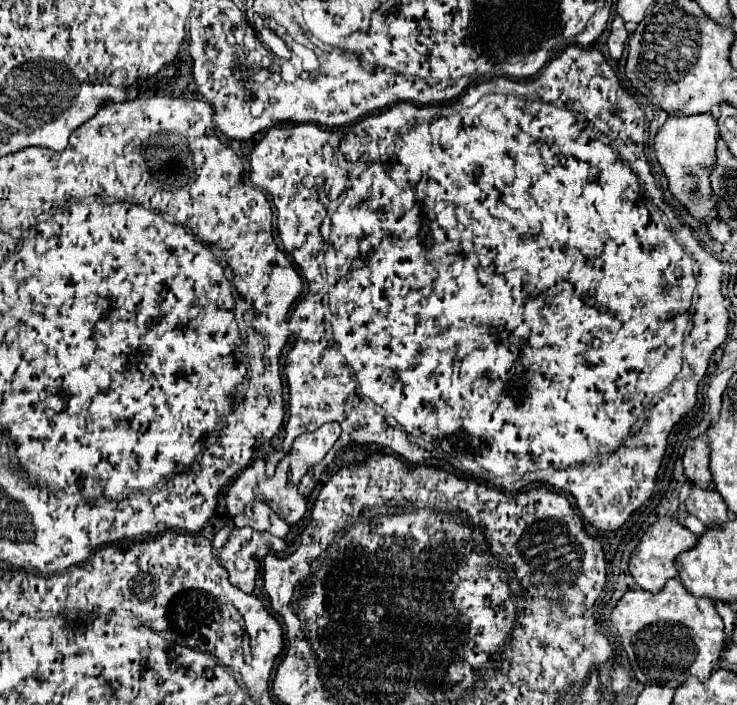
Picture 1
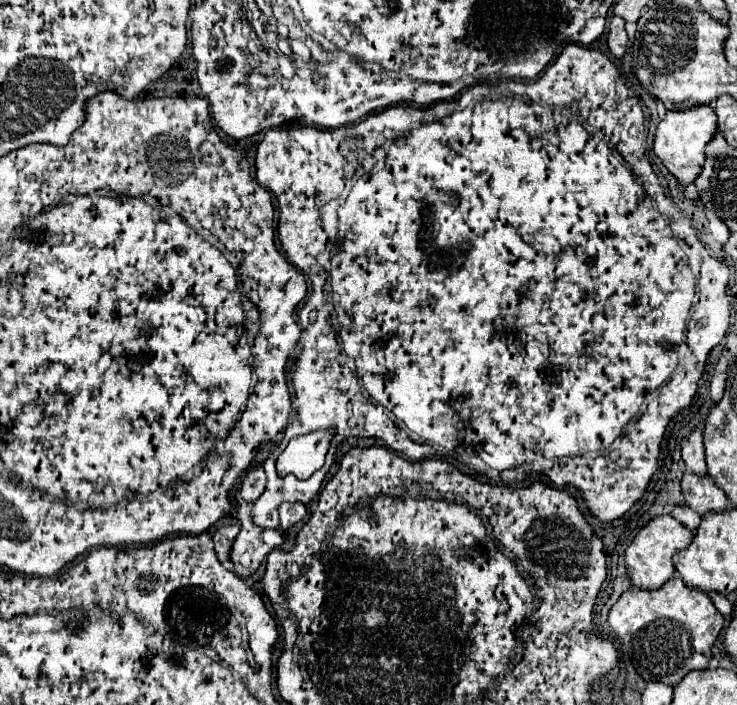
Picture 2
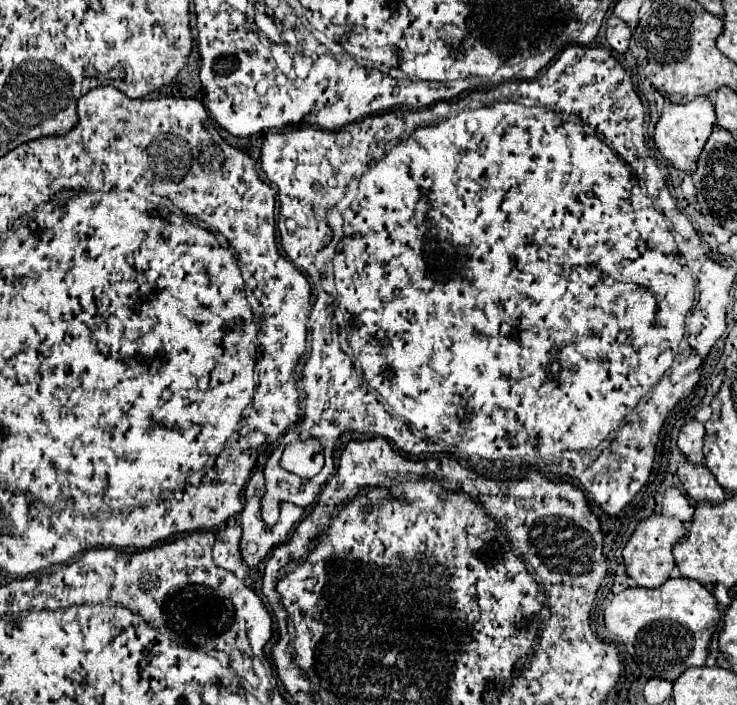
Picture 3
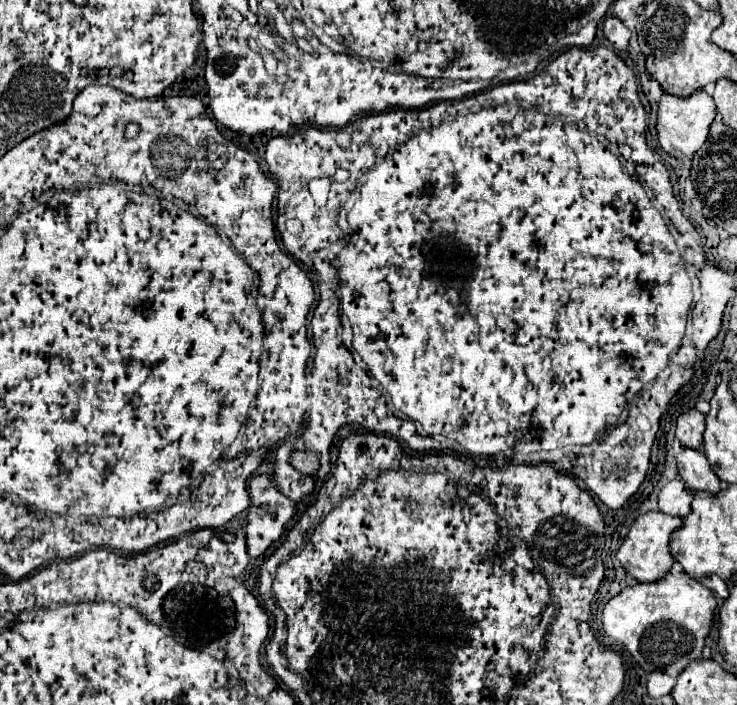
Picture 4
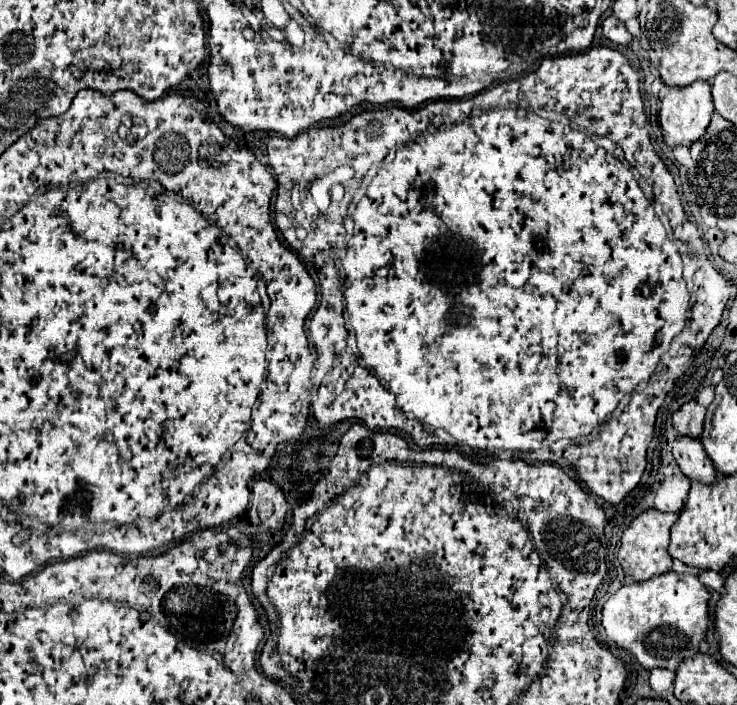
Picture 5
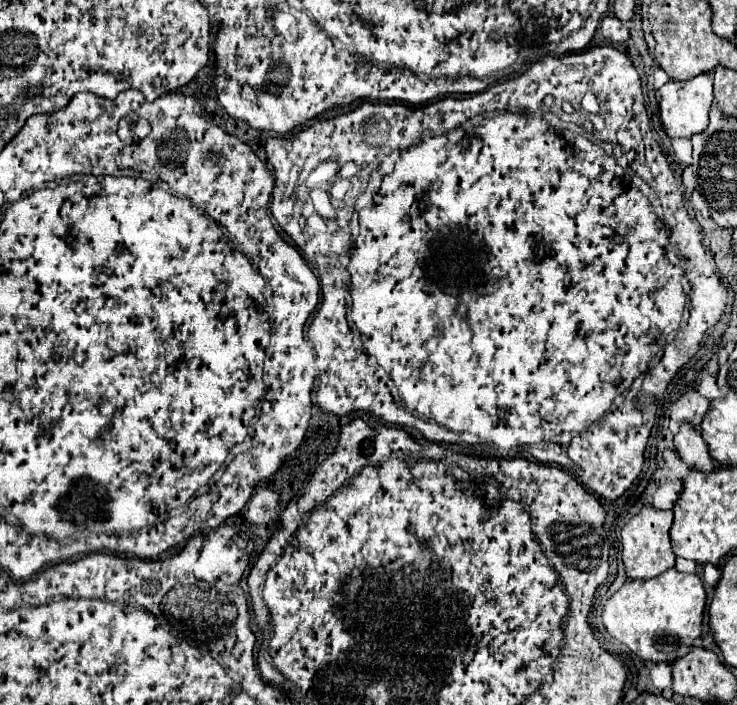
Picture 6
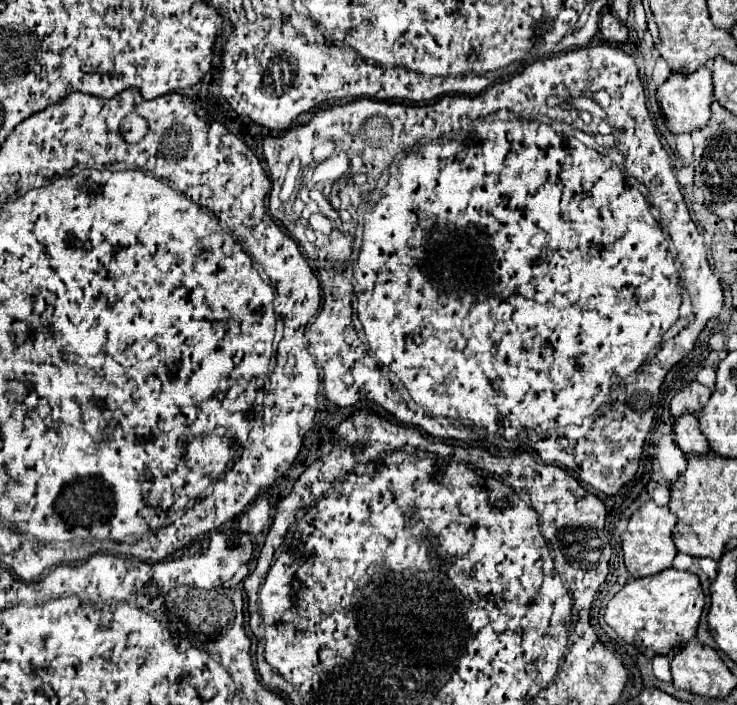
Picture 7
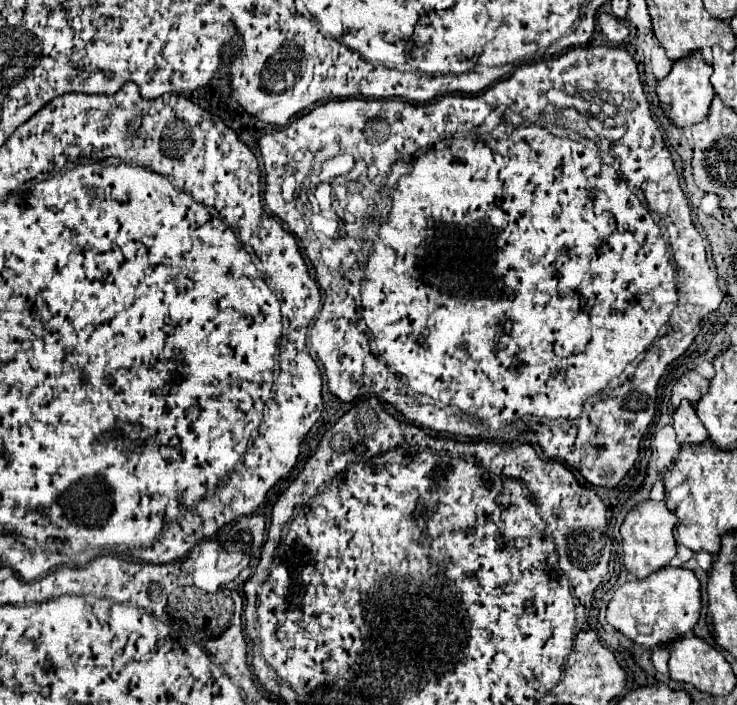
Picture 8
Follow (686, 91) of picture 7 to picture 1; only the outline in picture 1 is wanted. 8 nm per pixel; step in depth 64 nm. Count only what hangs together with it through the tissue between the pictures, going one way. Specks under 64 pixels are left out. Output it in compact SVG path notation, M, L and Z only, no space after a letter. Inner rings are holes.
M694 114L694 116L668 116L664 126L654 138L656 158L668 176L670 192L680 200L682 206L688 208L698 220L708 224L716 218L716 202L712 200L712 190L708 184L708 170L712 170L714 148L718 140L718 124L712 114Z

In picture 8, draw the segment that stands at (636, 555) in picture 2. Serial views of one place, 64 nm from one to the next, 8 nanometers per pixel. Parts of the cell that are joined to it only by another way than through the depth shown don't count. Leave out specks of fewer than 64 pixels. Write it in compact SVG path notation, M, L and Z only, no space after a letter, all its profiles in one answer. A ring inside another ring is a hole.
M644 500L626 514L620 526L620 534L624 548L624 566L630 574L636 578L648 578L652 572L668 566L668 562L676 556L676 540L672 536L676 522L676 516L666 508L666 504L656 500Z

